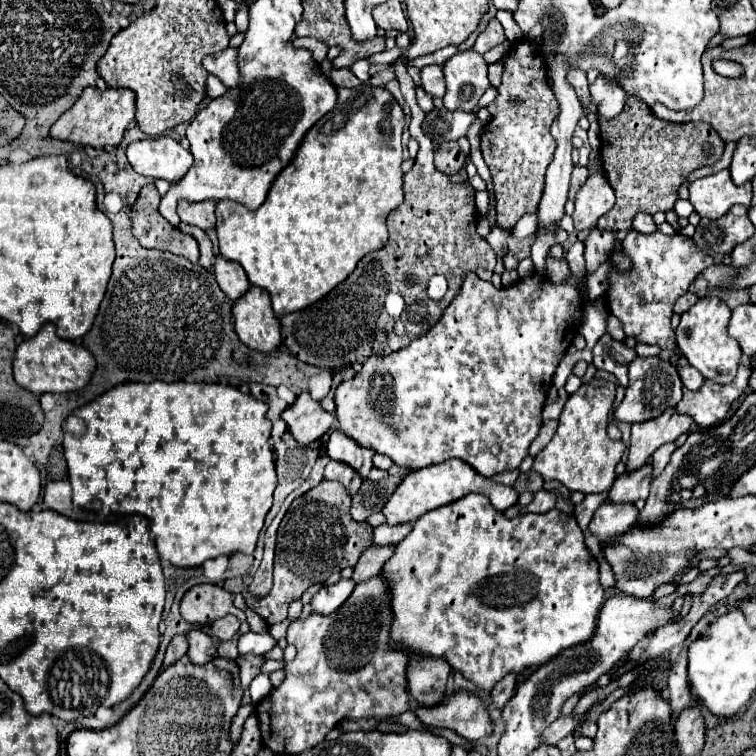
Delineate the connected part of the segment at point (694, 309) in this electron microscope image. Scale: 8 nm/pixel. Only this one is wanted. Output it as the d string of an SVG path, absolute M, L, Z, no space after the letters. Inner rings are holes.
M702 297L686 313L682 313L680 325L676 329L680 353L706 379L720 385L732 383L732 379L736 377L736 369L740 365L740 357L742 357L742 349L738 341L728 335L728 321L730 321L730 309L724 301L720 301L718 297Z

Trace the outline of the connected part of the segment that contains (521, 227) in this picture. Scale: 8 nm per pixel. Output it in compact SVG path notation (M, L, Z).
M524 215L516 223L516 227L512 229L512 237L518 239L518 241L522 241L522 239L534 235L534 233L536 233L536 215Z

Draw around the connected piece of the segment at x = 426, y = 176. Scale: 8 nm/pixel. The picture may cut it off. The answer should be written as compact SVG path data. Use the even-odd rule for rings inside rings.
M398 57L394 63L394 73L412 111L410 135L420 145L414 167L404 175L406 197L404 203L388 215L386 223L390 239L382 249L364 255L350 277L334 287L324 299L280 319L284 345L294 357L308 365L342 369L350 367L354 361L364 363L372 355L384 357L406 347L412 339L422 337L442 317L444 309L460 293L468 273L476 273L478 269L494 271L496 265L494 249L476 233L470 189L462 183L452 183L448 175L438 171L434 165L432 141L422 131L426 113L416 103L416 85L404 63L406 59ZM438 273L448 279L448 293L444 299L432 301L426 293L428 281ZM388 291L400 293L406 301L406 309L400 315L406 335L398 335L394 331L394 317L390 317L384 309L384 297Z

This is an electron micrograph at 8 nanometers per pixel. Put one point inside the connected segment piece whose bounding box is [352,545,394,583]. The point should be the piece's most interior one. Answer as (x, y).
(369, 564)

